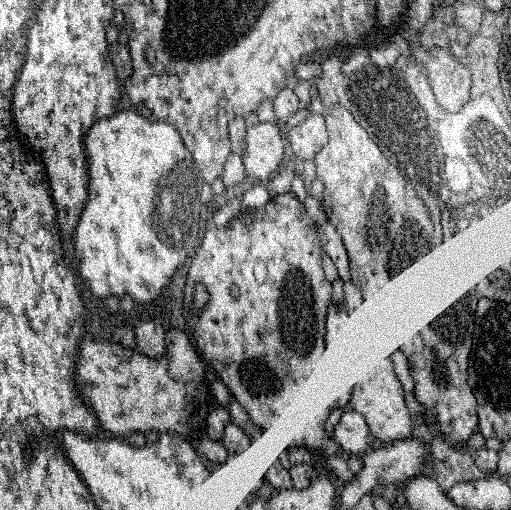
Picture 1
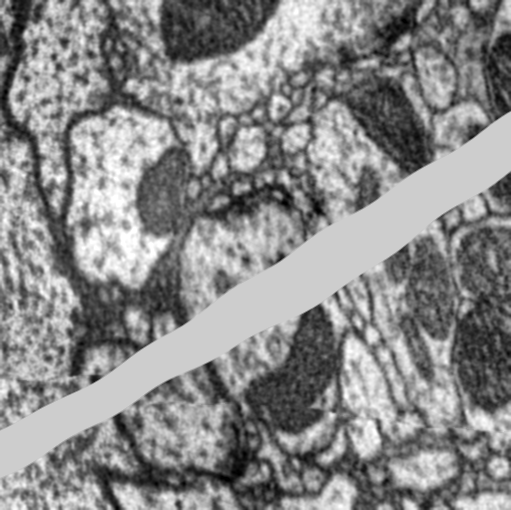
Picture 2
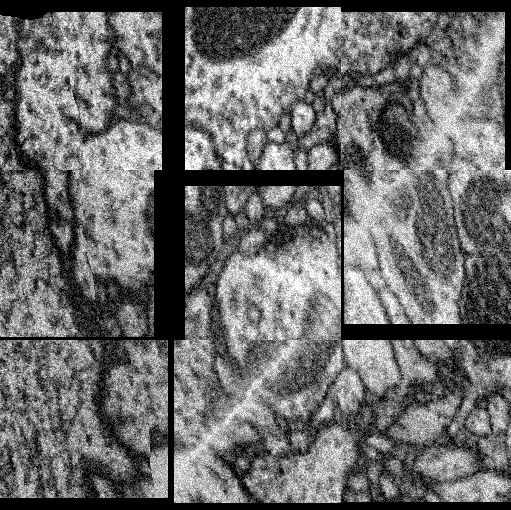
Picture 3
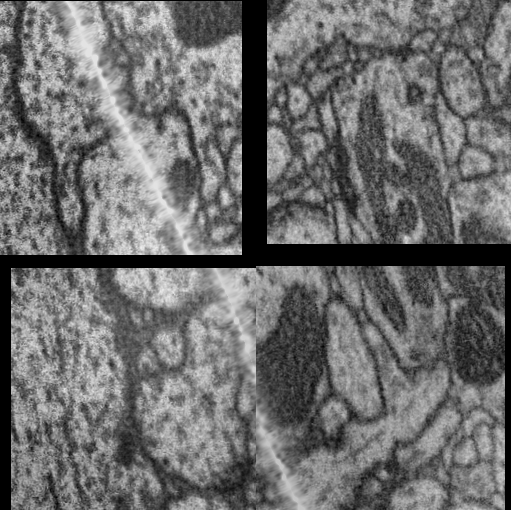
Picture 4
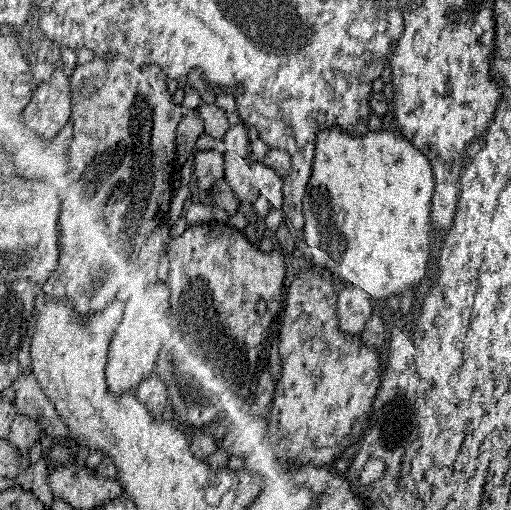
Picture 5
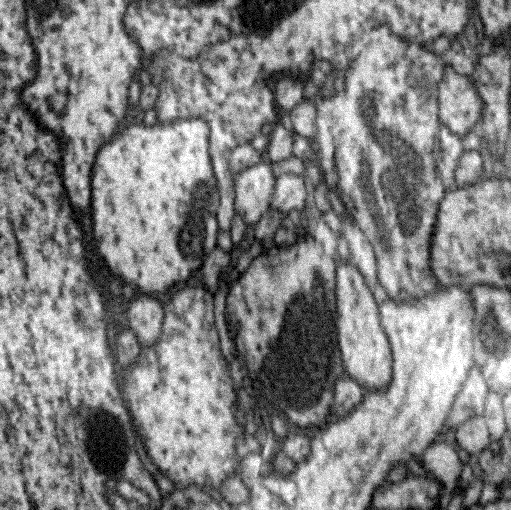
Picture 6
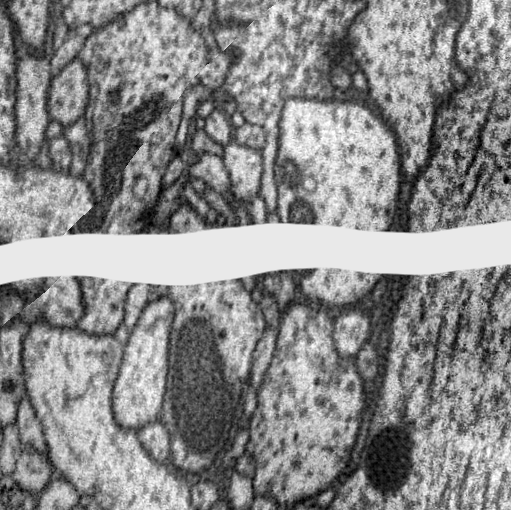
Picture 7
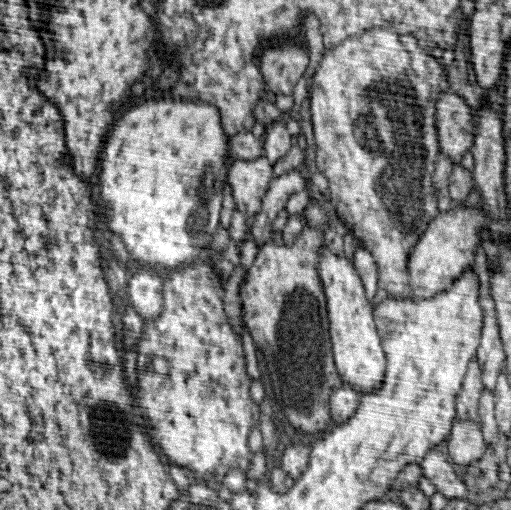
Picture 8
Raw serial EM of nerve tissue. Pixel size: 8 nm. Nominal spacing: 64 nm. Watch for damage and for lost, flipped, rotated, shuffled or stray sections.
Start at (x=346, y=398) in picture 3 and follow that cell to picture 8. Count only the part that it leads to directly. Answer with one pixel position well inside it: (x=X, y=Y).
(x=344, y=400)

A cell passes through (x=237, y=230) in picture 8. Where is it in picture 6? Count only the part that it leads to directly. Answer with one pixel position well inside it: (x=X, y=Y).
(x=238, y=228)

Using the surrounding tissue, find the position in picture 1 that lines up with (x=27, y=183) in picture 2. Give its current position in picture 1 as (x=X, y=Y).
(x=40, y=194)

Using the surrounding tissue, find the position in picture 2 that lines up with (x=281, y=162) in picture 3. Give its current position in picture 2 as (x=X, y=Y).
(x=249, y=143)

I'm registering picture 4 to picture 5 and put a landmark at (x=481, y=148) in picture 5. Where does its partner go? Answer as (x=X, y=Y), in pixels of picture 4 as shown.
(x=33, y=140)

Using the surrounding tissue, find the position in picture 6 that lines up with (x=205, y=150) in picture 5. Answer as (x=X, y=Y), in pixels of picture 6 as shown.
(x=295, y=168)

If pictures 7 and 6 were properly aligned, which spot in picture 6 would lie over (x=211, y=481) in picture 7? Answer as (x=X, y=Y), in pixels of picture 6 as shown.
(x=291, y=433)

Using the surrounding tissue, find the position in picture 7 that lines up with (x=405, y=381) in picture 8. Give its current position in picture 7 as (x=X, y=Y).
(x=93, y=410)

